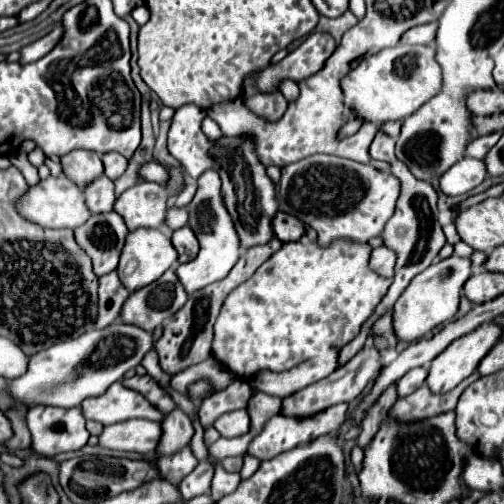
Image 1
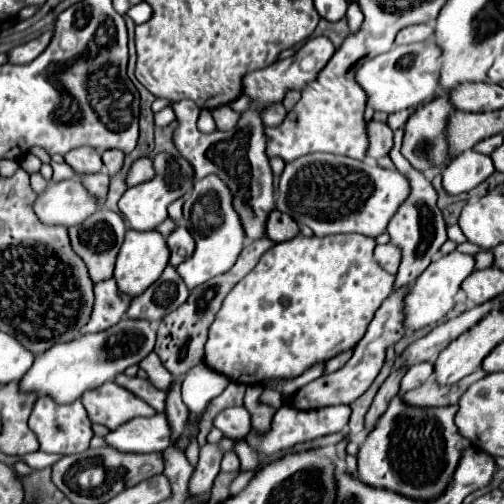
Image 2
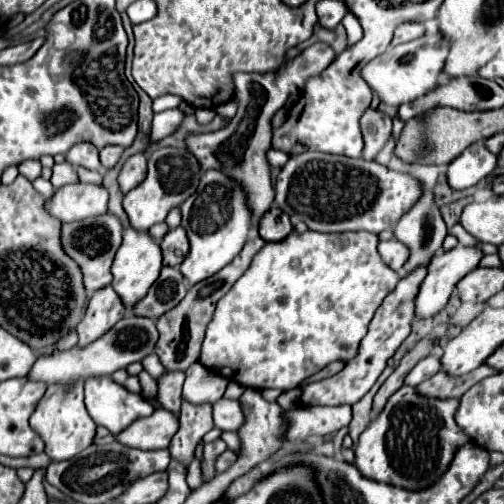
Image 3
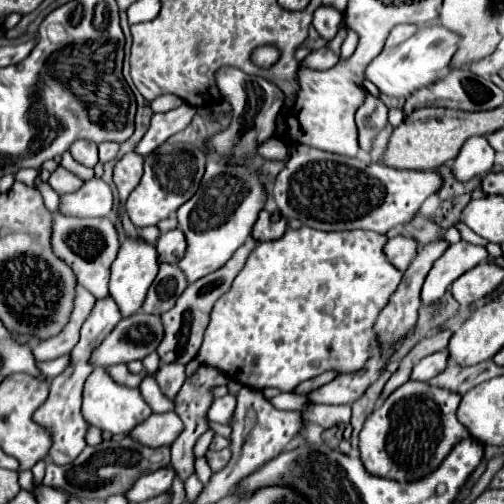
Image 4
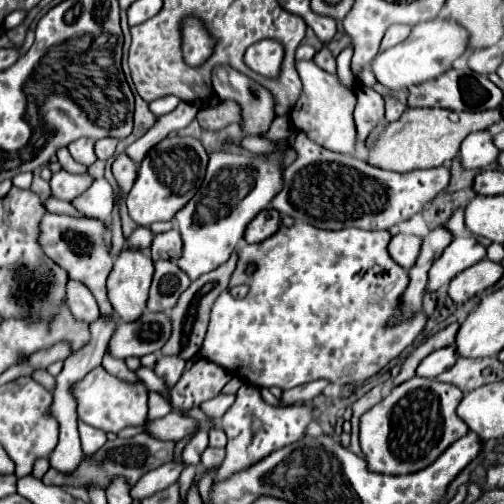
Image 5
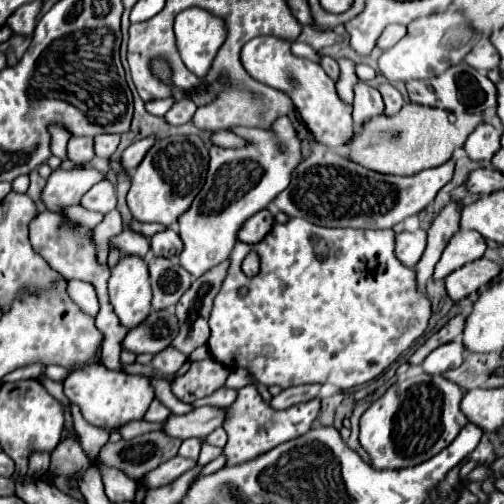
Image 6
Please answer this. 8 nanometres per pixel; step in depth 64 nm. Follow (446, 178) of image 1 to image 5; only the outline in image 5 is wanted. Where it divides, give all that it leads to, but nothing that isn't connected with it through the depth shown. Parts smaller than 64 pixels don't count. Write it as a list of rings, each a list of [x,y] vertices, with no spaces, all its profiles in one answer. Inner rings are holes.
[[[474,132],[468,136],[460,150],[460,164],[464,170],[486,170],[492,162],[496,162],[500,150],[492,144],[490,132]]]

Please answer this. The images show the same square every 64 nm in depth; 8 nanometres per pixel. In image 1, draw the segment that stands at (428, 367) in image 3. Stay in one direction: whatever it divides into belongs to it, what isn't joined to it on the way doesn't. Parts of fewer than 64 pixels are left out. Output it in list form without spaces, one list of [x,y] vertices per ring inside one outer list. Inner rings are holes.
[[[414,368],[414,370],[406,372],[406,374],[398,380],[398,384],[396,384],[398,396],[408,396],[408,394],[412,394],[416,388],[420,388],[420,386],[424,384],[426,376],[428,376],[428,370],[426,370],[426,368]]]

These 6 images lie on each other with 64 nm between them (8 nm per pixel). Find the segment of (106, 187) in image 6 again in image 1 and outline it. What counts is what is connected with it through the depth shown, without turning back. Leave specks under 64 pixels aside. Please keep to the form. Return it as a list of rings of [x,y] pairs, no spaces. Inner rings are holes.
[[[48,176],[36,186],[28,186],[28,192],[16,198],[16,210],[20,212],[20,216],[24,216],[24,220],[32,220],[34,224],[46,228],[78,228],[90,218],[90,212],[84,204],[84,194],[74,182],[64,176]]]

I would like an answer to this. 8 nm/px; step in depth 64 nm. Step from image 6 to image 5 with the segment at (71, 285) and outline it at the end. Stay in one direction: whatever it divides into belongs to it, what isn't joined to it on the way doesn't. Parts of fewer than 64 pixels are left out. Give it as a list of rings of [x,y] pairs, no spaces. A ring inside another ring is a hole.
[[[68,282],[68,308],[72,316],[78,316],[82,322],[90,322],[98,316],[98,304],[92,296],[92,292],[82,282]]]

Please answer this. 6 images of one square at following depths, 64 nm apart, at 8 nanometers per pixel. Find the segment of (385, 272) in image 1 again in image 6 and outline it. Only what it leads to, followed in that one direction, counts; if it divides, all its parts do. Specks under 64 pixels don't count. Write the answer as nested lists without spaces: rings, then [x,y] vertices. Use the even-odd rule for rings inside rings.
[[[418,230],[418,232],[400,232],[396,234],[396,258],[408,266],[408,268],[414,268],[426,248],[426,232],[424,230]]]

